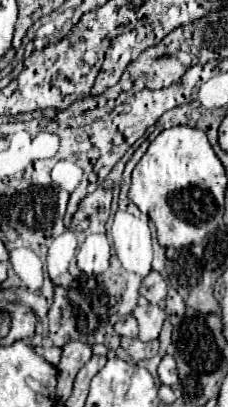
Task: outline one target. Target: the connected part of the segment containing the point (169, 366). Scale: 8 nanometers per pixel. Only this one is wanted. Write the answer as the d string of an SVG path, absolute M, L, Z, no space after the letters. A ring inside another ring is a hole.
M164 355L160 365L158 365L158 377L166 385L174 385L178 381L178 371L176 371L176 361L172 355Z

